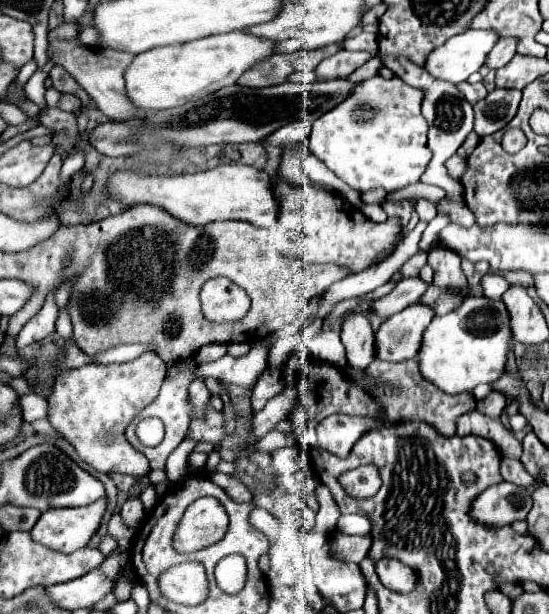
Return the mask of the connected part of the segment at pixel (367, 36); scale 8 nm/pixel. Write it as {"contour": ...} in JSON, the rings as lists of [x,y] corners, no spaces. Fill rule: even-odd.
{"contour":[[[362,32],[360,36],[346,40],[344,42],[344,48],[346,50],[352,50],[352,52],[368,52],[373,57],[377,57],[380,54],[378,48],[376,48],[376,36],[370,34],[370,32]]]}

